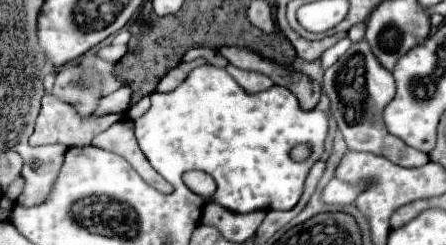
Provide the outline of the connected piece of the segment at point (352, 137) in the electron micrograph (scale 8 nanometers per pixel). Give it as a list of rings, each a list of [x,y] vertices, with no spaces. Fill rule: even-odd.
[[[367,41],[353,43],[351,49],[343,57],[339,57],[339,61],[335,65],[331,65],[325,71],[323,91],[327,93],[327,97],[331,101],[329,115],[335,119],[349,149],[383,155],[389,161],[399,163],[403,167],[421,167],[429,161],[427,153],[411,149],[407,143],[399,141],[399,137],[391,137],[391,133],[387,133],[381,113],[387,107],[387,103],[391,101],[391,97],[395,97],[395,79],[373,57]]]

